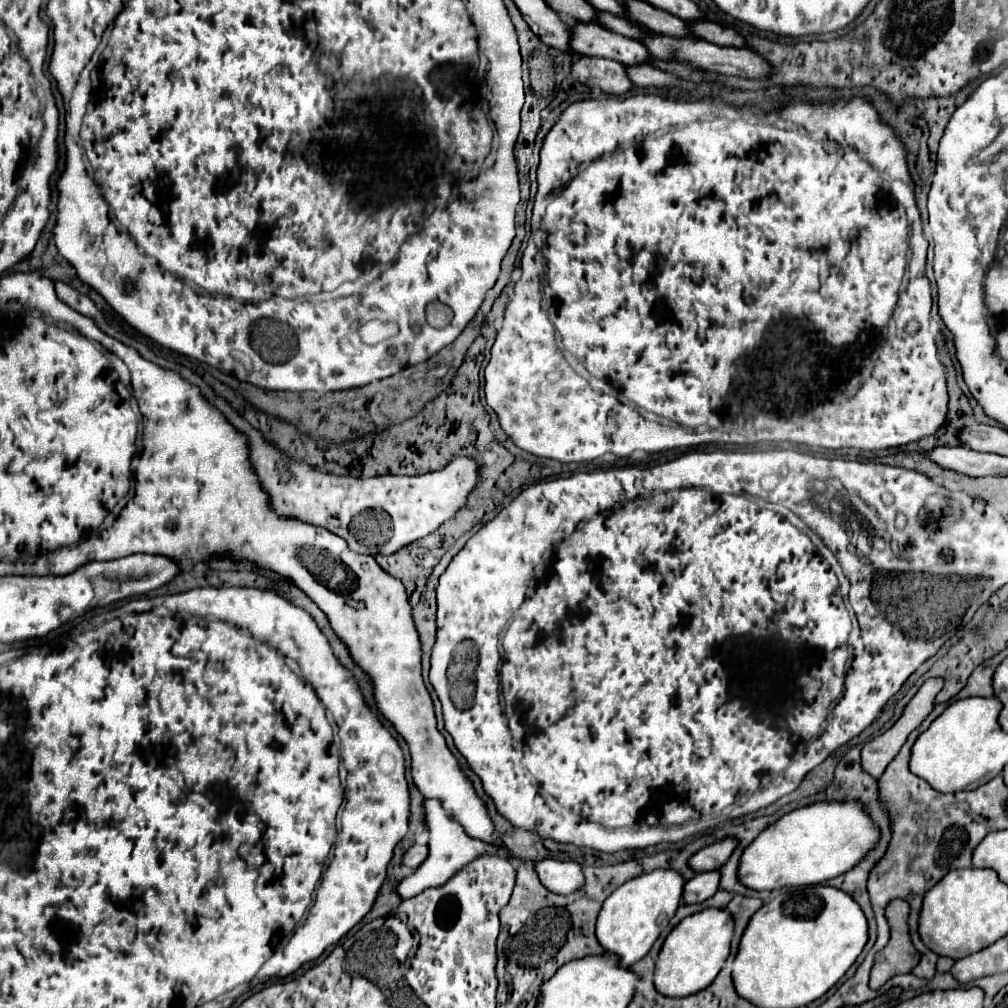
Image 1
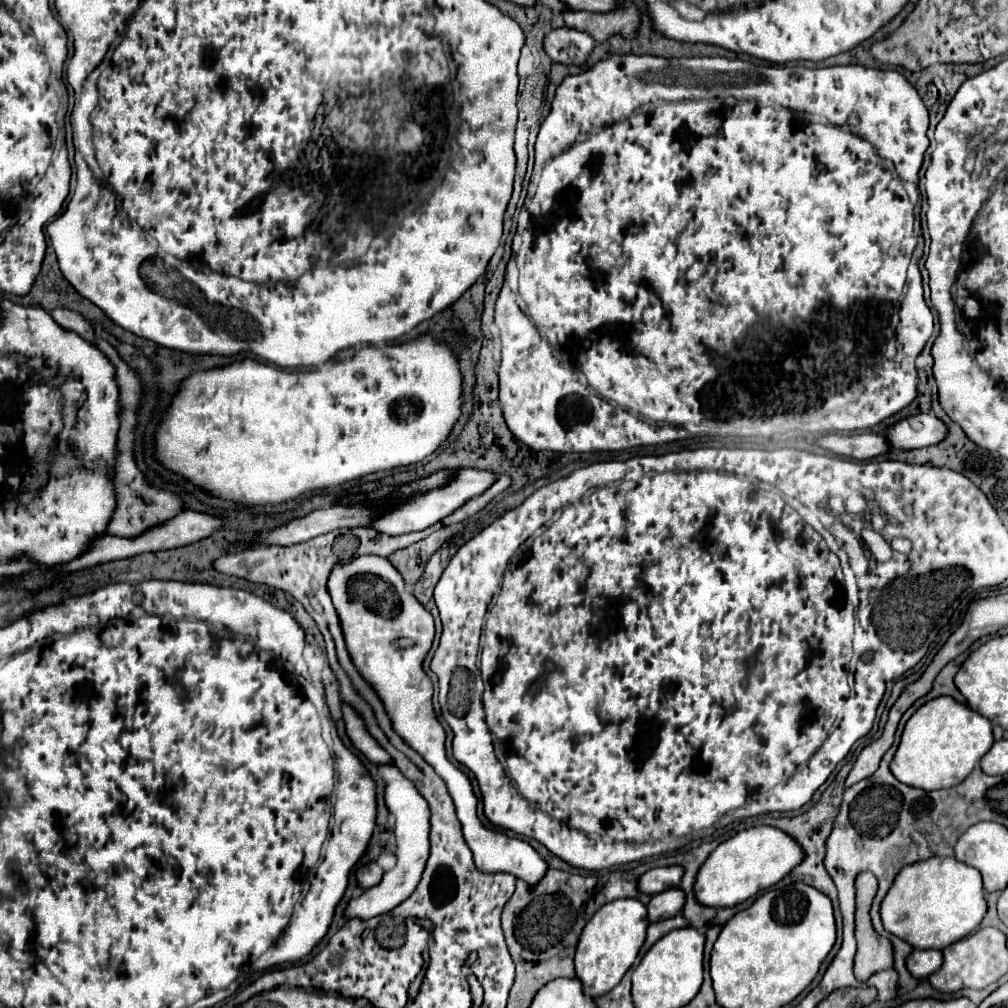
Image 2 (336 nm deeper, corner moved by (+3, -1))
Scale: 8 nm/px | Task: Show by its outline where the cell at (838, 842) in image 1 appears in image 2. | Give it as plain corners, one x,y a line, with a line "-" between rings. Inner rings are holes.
756,826
742,830
730,840
722,842
700,866
694,882
694,896
698,904
712,908
726,908
740,904
758,892
782,880
804,858
804,852
794,838
772,826

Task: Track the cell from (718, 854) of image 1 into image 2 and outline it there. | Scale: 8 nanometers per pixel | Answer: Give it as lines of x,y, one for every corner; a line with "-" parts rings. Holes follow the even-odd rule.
666,866
666,868
652,868
638,880
638,890
644,894
658,894
668,888
676,888
680,884
684,870
680,866

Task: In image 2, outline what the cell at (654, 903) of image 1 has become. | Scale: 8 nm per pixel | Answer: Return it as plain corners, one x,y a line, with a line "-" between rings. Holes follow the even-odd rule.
632,898
604,904
604,908
600,908
600,912
592,916
592,920
584,926
574,956
576,978
582,982
582,992
586,996
600,998
622,980
622,976
634,964
640,946
644,944
646,928
648,928
646,906

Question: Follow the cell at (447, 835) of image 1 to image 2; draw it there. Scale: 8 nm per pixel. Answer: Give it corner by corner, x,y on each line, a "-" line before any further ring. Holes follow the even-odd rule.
378,764
378,772
384,780
384,802
390,810
390,814
394,814
396,824
394,824
394,836
396,836
396,866
388,872
384,872
382,882
378,886
372,886
364,892
360,892
358,896
354,896
346,910
344,910
344,918
360,918
360,920
368,920
374,918
378,914
384,914
392,908
396,908
402,900
406,900
412,890
416,890
426,860
430,856
430,808
428,802
420,796
420,792
414,788
414,784
400,774
400,770
394,764

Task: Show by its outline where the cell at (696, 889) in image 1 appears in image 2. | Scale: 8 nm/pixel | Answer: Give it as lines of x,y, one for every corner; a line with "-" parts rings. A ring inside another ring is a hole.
670,888
660,894
654,894
652,900
648,902
648,920
658,922
672,918
680,914
682,906
684,906
684,892
680,888

